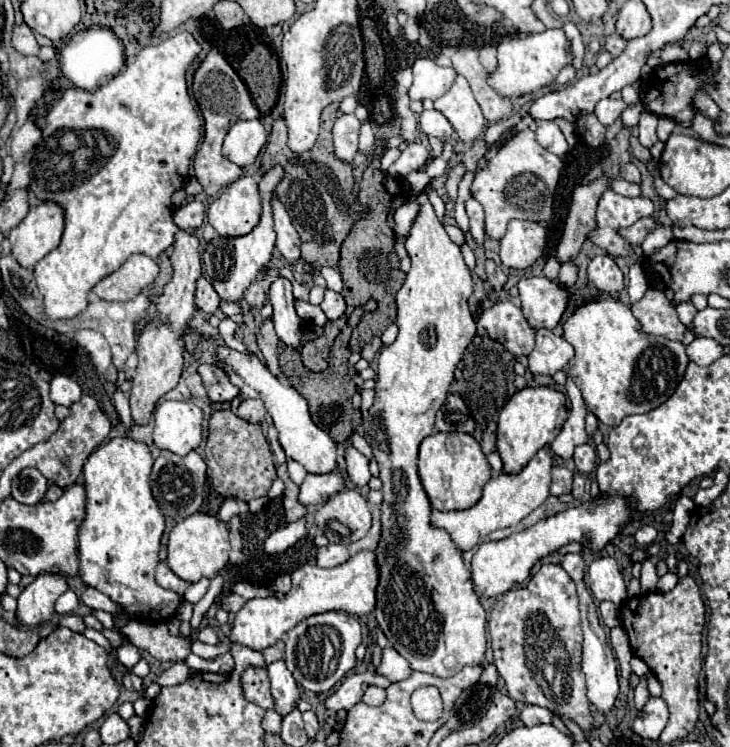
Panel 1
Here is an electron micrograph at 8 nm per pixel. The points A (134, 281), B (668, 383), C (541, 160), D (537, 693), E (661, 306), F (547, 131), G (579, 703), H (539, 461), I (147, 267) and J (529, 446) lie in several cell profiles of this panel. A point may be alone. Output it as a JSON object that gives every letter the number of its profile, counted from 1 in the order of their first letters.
{"A":1,"B":2,"C":3,"D":4,"E":5,"F":6,"G":4,"H":7,"I":1,"J":8}

